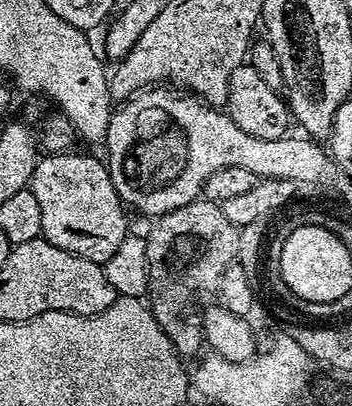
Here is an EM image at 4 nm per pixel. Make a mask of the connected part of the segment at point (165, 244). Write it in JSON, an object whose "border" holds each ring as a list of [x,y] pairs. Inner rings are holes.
{"border":[[[204,197],[193,199],[187,205],[166,215],[156,216],[152,223],[153,228],[144,236],[147,259],[150,261],[147,302],[153,309],[155,321],[159,321],[163,333],[167,333],[179,356],[187,357],[203,347],[203,319],[200,314],[193,315],[193,298],[196,297],[197,291],[209,291],[212,287],[214,290],[229,266],[238,258],[240,230],[231,221],[227,221],[220,202],[213,202]],[[169,263],[177,275],[169,275]]]}

